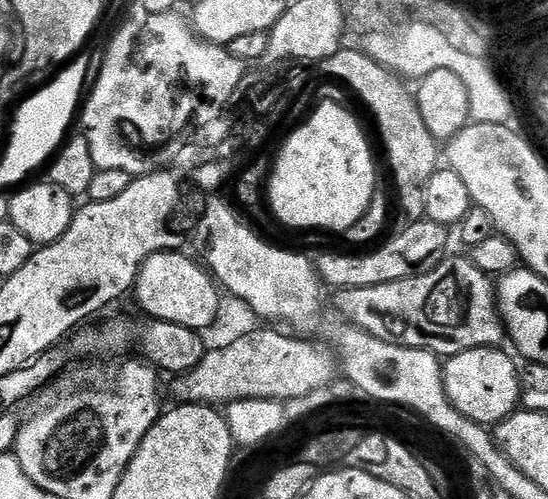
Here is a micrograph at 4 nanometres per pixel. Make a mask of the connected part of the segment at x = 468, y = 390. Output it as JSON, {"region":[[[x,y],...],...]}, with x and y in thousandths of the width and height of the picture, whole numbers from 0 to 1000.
{"region":[[[874,695],[850,707],[816,713],[808,721],[810,778],[818,802],[858,844],[903,852],[931,836],[951,814],[951,737],[942,737],[943,721],[912,695]]]}

